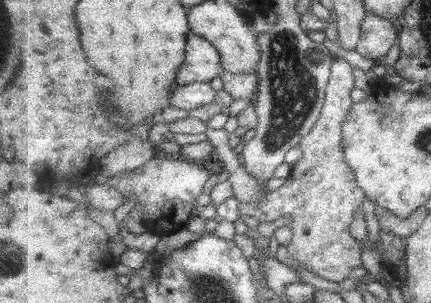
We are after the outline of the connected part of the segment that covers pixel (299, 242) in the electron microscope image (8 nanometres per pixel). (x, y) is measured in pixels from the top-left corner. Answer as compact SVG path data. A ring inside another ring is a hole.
M336 57L333 65L331 82L327 87L327 103L323 109L321 119L312 130L310 136L301 143L303 156L294 165L294 168L285 181L285 184L274 192L268 192L259 204L246 203L241 205L243 214L251 216L253 223L272 223L282 219L284 216L292 216L292 221L287 225L292 230L294 236L287 246L291 256L306 266L310 272L319 277L335 282L336 285L346 281L354 269L364 268L362 243L352 235L352 223L356 221L358 211L363 211L366 203L367 193L357 184L354 168L347 162L344 152L344 122L349 113L356 105L352 101L352 89L356 87L356 75L354 75L354 65L350 61L341 57Z

